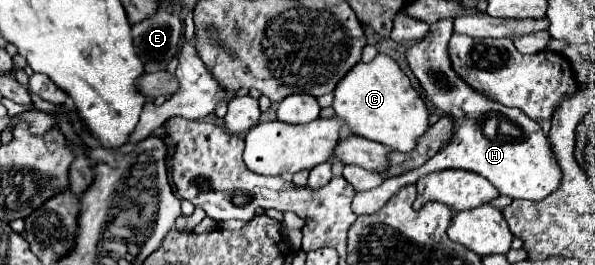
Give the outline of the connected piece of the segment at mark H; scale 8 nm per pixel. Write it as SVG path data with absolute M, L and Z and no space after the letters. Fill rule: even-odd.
M451 19L439 21L431 25L429 33L419 43L409 47L405 53L413 75L419 79L423 91L427 93L427 99L439 111L443 111L445 115L451 115L455 125L451 139L421 169L417 169L417 173L405 175L405 177L391 177L391 179L385 179L375 189L357 191L351 203L353 213L357 215L375 213L401 187L415 183L419 175L441 171L441 169L467 169L467 171L479 173L485 179L489 179L501 195L507 195L511 199L537 201L553 193L553 189L557 189L561 171L559 171L559 165L555 163L555 155L551 151L549 139L543 135L539 123L533 121L531 117L525 117L521 109L507 107L499 101L493 101L485 93L467 85L461 77L457 77L447 53L447 43L451 35L453 35ZM489 119L497 121L497 135L493 135L491 131L489 133L485 131L487 129L485 123Z

